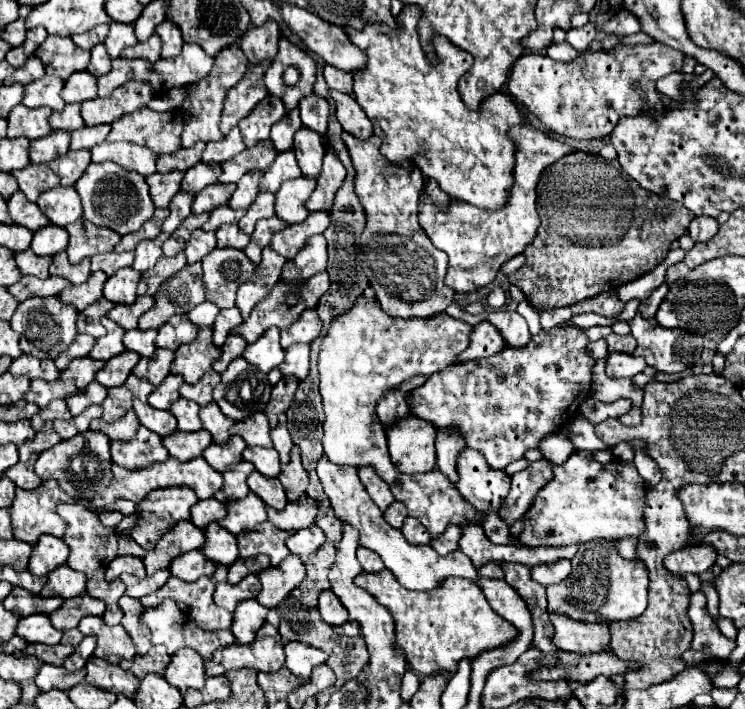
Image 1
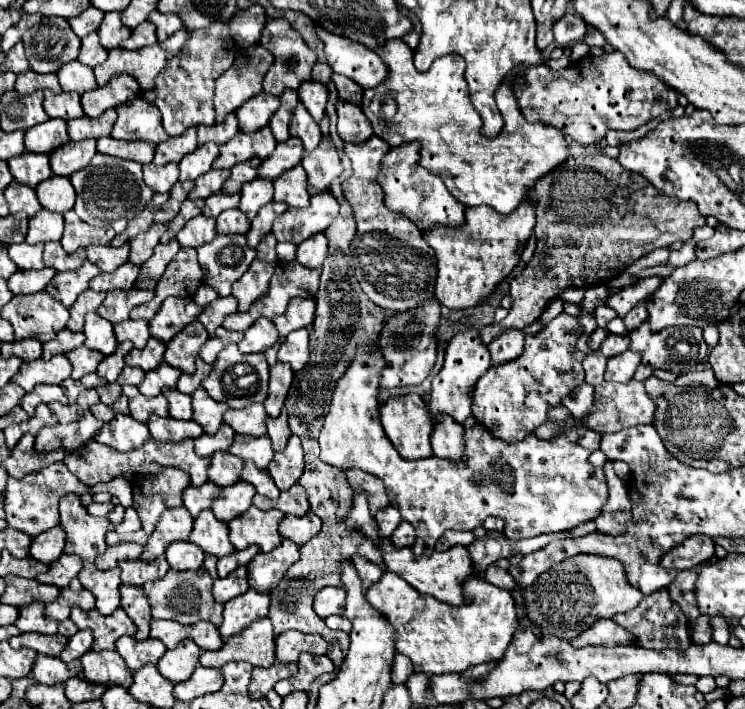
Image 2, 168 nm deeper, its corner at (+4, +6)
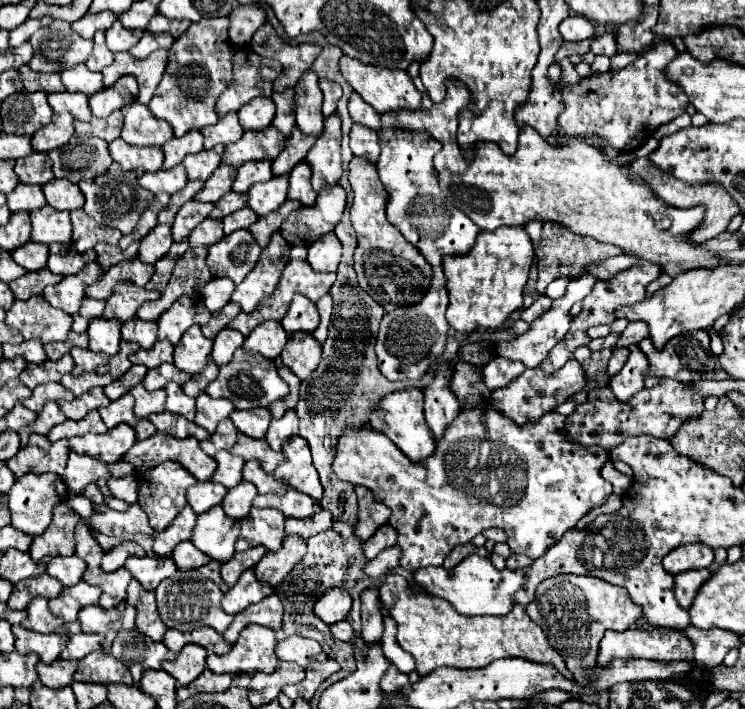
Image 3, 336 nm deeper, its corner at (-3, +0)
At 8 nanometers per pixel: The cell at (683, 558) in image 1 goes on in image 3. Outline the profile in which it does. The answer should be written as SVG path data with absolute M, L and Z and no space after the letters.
M685 544L683 548L675 548L663 558L663 568L673 576L695 570L695 568L709 568L713 564L713 550L705 544Z

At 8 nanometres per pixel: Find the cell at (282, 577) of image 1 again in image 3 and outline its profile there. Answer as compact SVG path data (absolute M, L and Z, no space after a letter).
M287 536L283 540L281 550L267 552L259 560L259 564L255 566L257 580L271 588L279 586L283 578L295 568L295 564L303 560L303 556L305 556L305 540L299 536Z

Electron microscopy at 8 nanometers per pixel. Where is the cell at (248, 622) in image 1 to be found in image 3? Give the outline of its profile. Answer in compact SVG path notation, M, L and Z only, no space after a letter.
M271 594L271 596L263 598L261 602L251 604L251 606L245 608L243 612L235 614L231 626L223 632L223 638L225 638L229 644L235 644L239 632L241 632L247 624L259 624L259 626L265 626L265 628L271 628L271 630L279 630L279 628L281 628L281 616L283 616L281 600L279 600L279 596Z

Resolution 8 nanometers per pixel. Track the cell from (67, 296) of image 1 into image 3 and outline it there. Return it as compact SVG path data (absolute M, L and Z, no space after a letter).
M91 262L87 268L83 268L75 276L67 276L59 284L47 286L43 290L43 296L45 300L49 300L49 304L73 316L85 298L85 288L91 284L97 284L101 276L103 276L101 266L97 262Z

